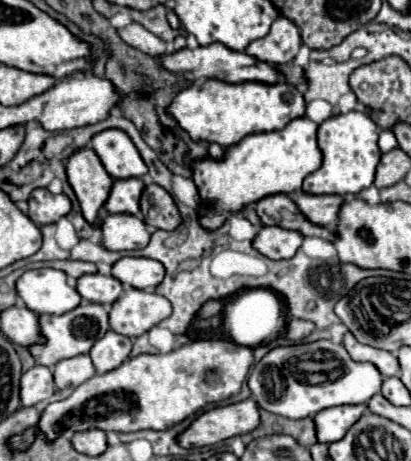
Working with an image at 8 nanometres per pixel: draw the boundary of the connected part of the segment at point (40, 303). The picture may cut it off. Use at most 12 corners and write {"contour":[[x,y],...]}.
{"contour":[[28,270],[18,296],[36,314],[82,304],[62,270]]}

